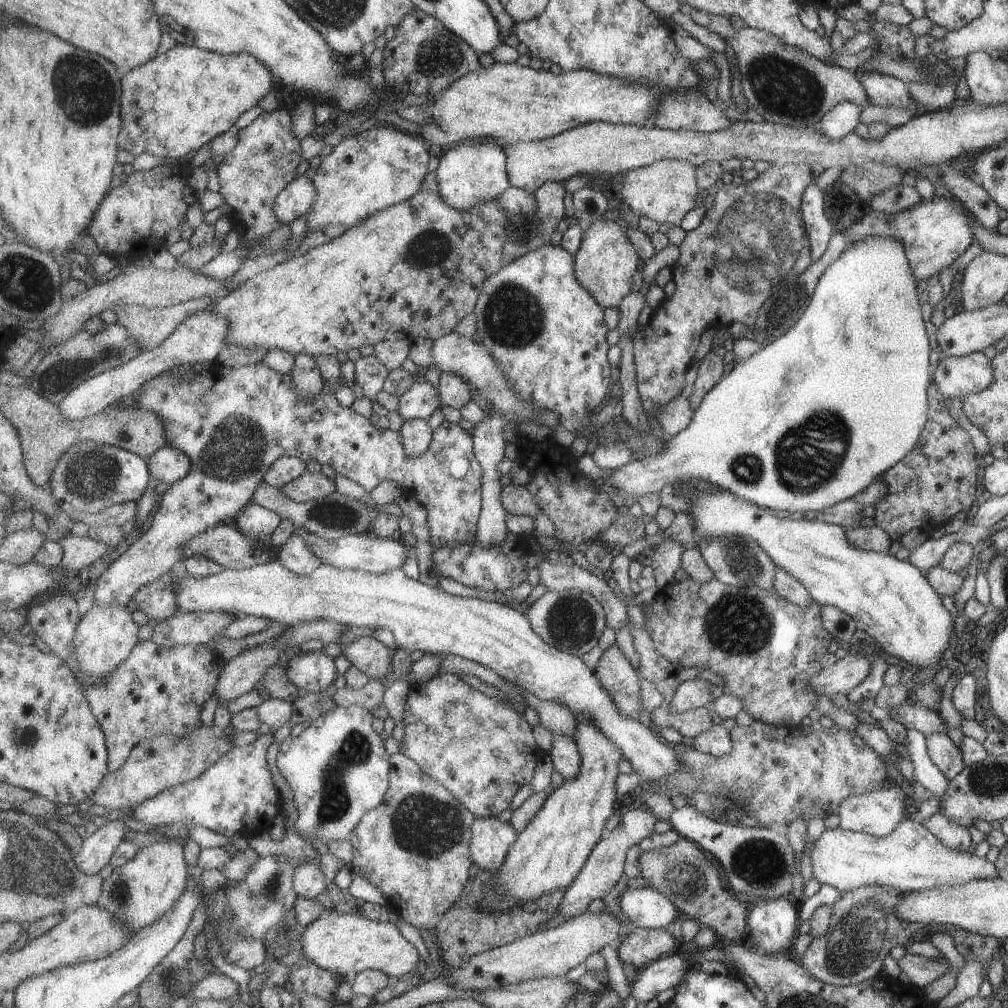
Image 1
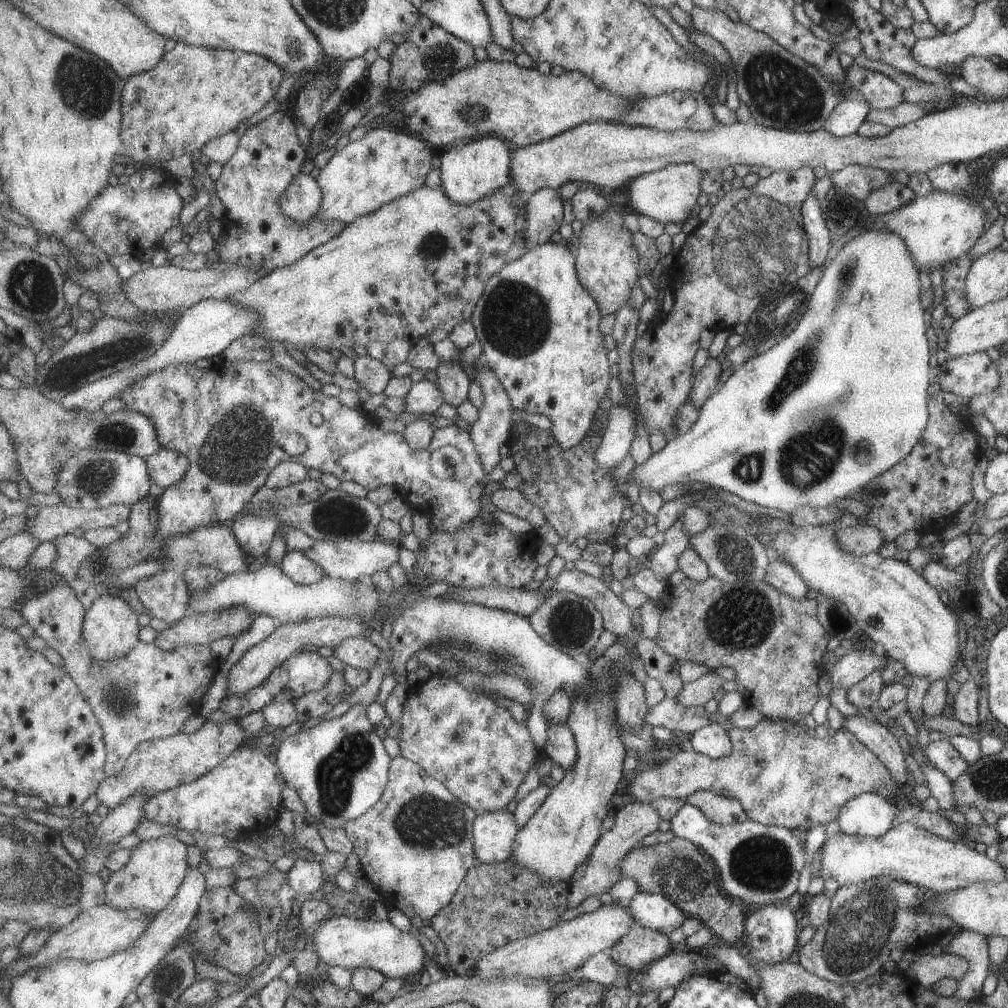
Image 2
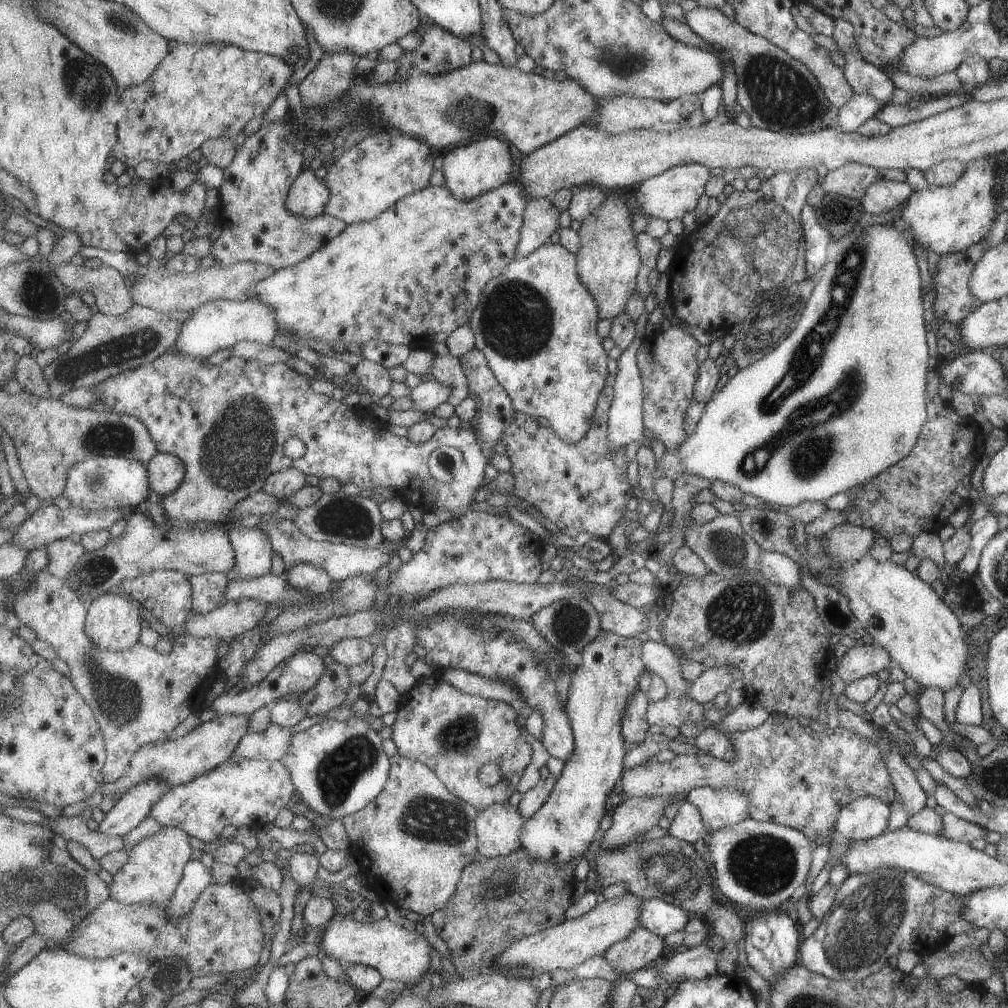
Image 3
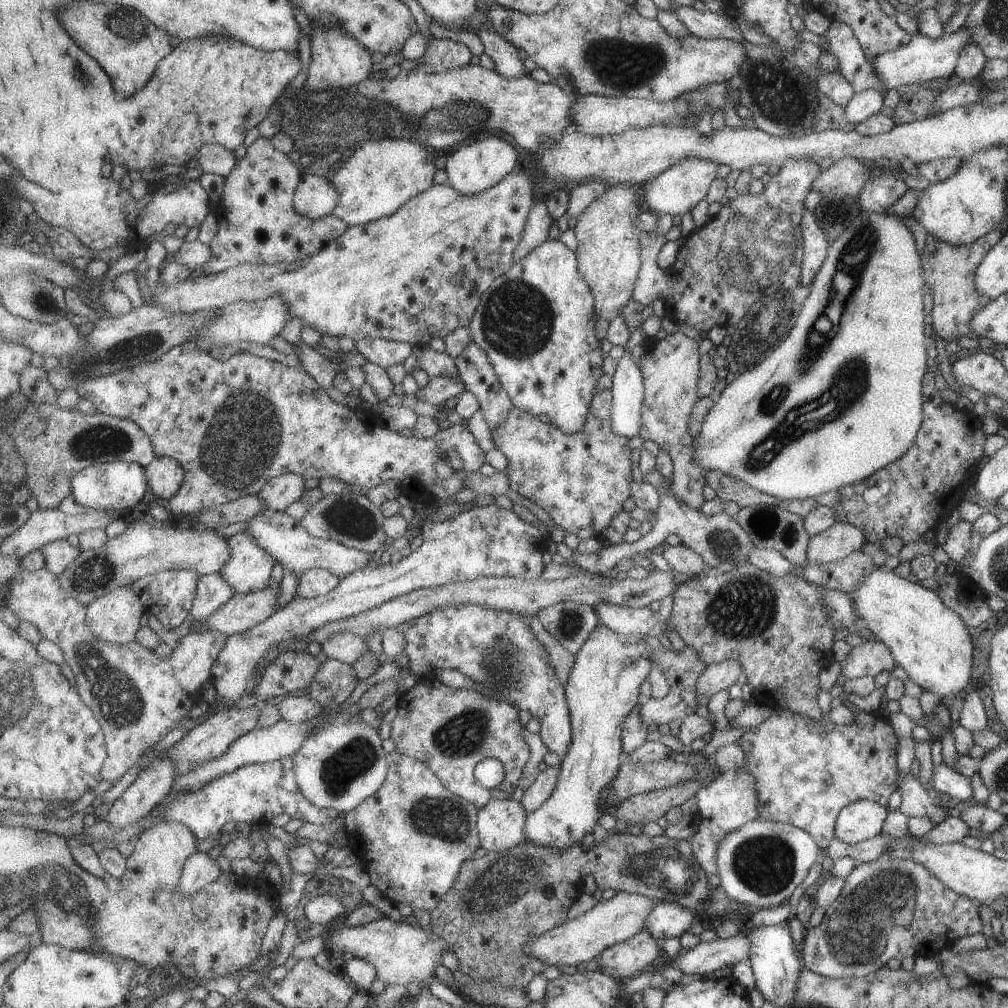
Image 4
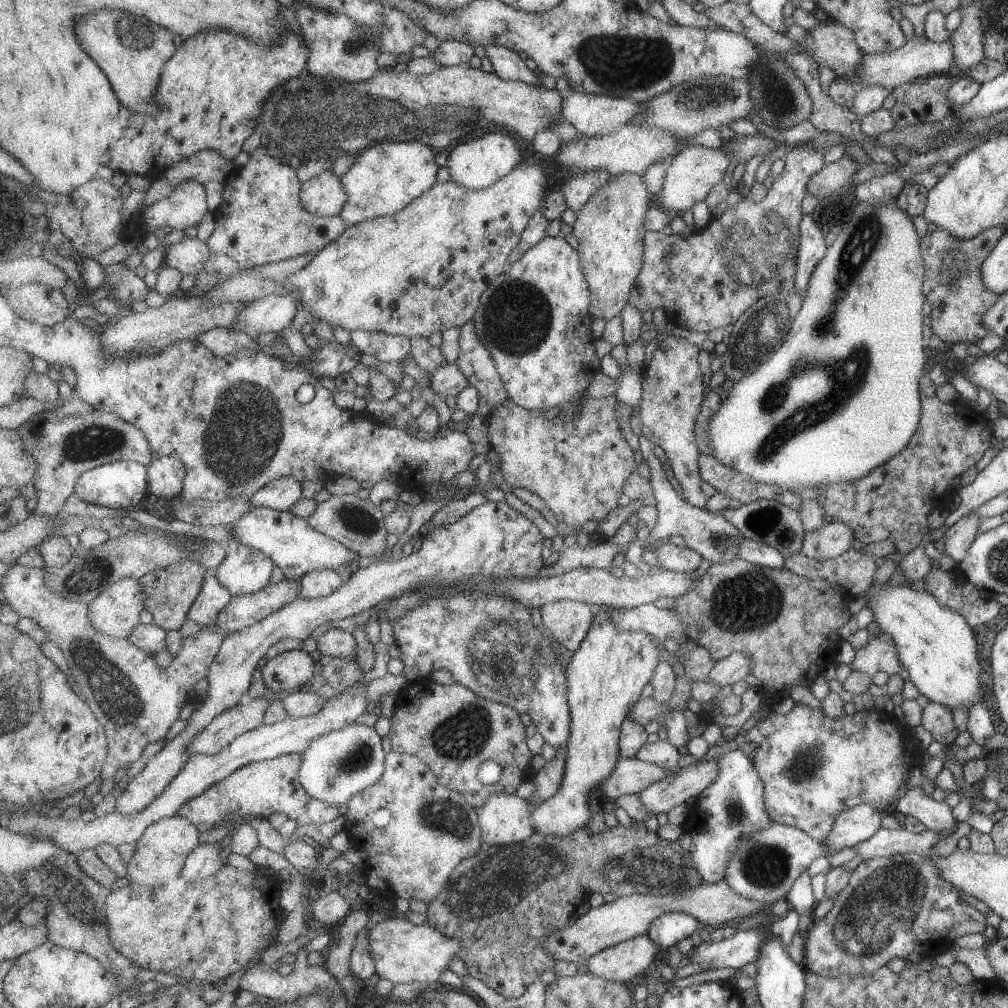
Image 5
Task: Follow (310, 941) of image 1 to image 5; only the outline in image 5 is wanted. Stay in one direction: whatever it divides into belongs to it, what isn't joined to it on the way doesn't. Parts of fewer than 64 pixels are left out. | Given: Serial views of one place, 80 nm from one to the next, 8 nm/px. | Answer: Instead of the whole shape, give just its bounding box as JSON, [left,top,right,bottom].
[368,915,461,984]

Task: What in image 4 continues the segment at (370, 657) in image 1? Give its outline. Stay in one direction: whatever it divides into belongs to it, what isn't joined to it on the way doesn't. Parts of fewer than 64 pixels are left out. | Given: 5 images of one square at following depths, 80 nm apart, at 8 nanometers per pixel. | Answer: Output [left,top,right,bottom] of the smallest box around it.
[322,631,369,665]

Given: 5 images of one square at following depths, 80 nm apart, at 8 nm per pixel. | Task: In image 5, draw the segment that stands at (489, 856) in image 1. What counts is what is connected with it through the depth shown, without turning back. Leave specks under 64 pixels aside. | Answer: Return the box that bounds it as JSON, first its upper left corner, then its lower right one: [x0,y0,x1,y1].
[479,793,536,847]

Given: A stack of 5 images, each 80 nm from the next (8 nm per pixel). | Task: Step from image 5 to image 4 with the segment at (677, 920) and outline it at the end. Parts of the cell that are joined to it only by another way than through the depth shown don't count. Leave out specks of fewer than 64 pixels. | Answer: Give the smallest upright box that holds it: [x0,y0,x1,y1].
[644,901,698,941]

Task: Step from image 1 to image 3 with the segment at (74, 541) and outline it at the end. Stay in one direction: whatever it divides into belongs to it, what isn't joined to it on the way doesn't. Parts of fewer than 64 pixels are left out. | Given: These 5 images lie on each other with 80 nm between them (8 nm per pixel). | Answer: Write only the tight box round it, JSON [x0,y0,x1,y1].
[46,537,87,580]

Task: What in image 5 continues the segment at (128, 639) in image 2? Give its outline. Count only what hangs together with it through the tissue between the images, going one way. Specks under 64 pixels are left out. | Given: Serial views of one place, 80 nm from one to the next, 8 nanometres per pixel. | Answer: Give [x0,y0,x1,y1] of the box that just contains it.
[88,578,145,639]

